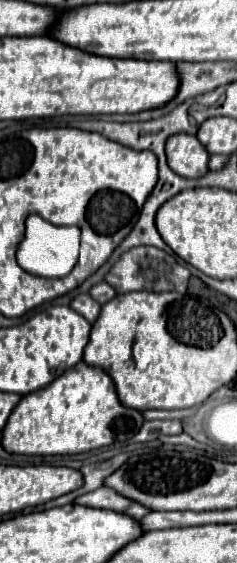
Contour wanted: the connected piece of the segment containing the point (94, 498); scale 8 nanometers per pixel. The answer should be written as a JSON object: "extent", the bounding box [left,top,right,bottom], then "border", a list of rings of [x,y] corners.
{"extent":[76,486,152,520],"border":[[[102,486],[102,488],[98,488],[90,494],[84,494],[84,496],[76,498],[76,504],[126,512],[126,514],[138,518],[138,520],[152,512],[152,510],[146,510],[146,506],[138,506],[138,502],[130,502],[130,498],[122,498],[122,494],[118,494],[116,490],[110,490],[108,486]]]}

